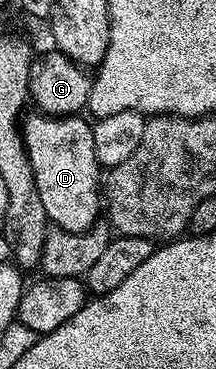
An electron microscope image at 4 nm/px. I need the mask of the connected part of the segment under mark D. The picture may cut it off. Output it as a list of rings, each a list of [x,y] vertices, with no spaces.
[[[42,113],[28,114],[22,120],[23,144],[33,165],[33,177],[37,181],[37,193],[41,193],[41,205],[45,205],[48,220],[54,226],[69,233],[87,231],[101,219],[101,168],[97,153],[93,153],[93,126],[83,117],[52,117]]]

